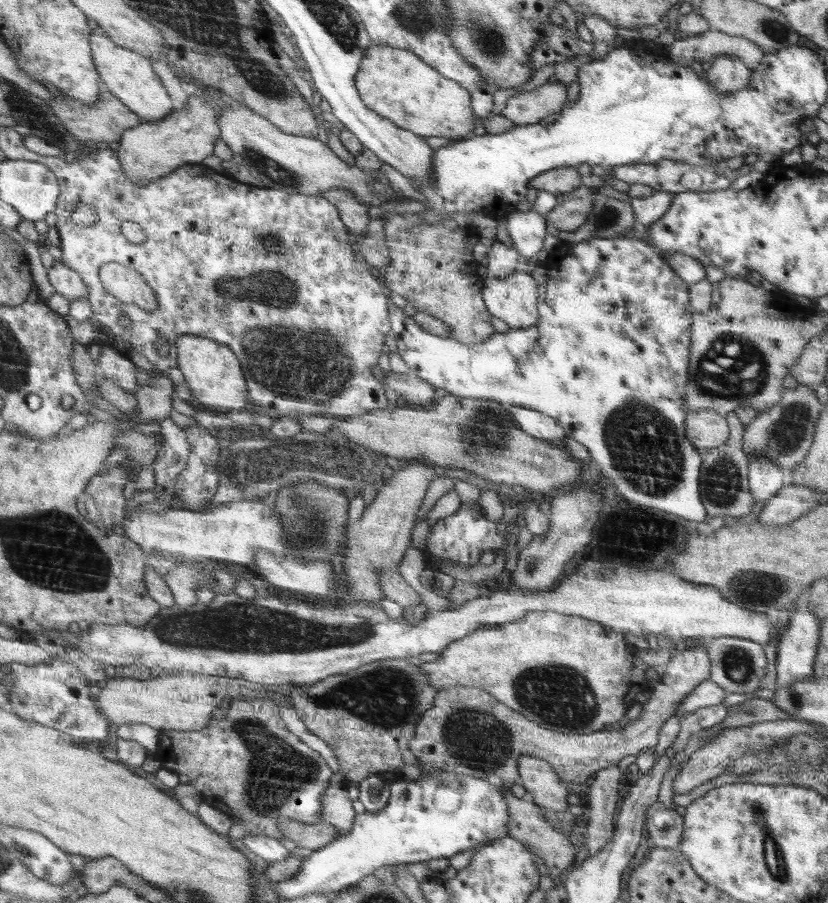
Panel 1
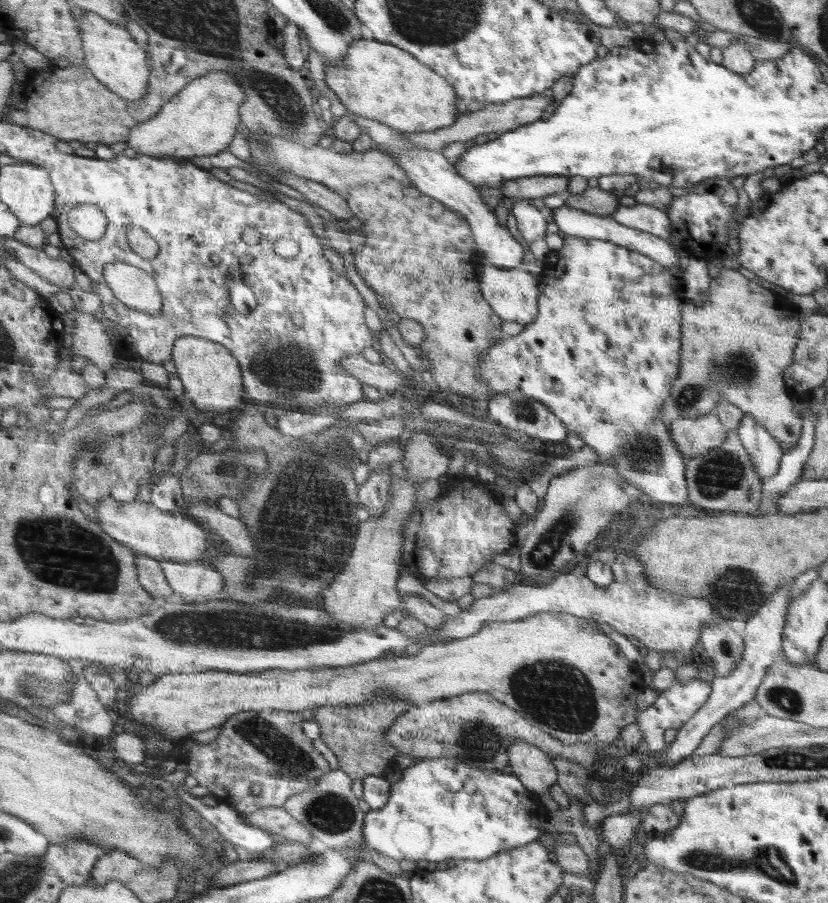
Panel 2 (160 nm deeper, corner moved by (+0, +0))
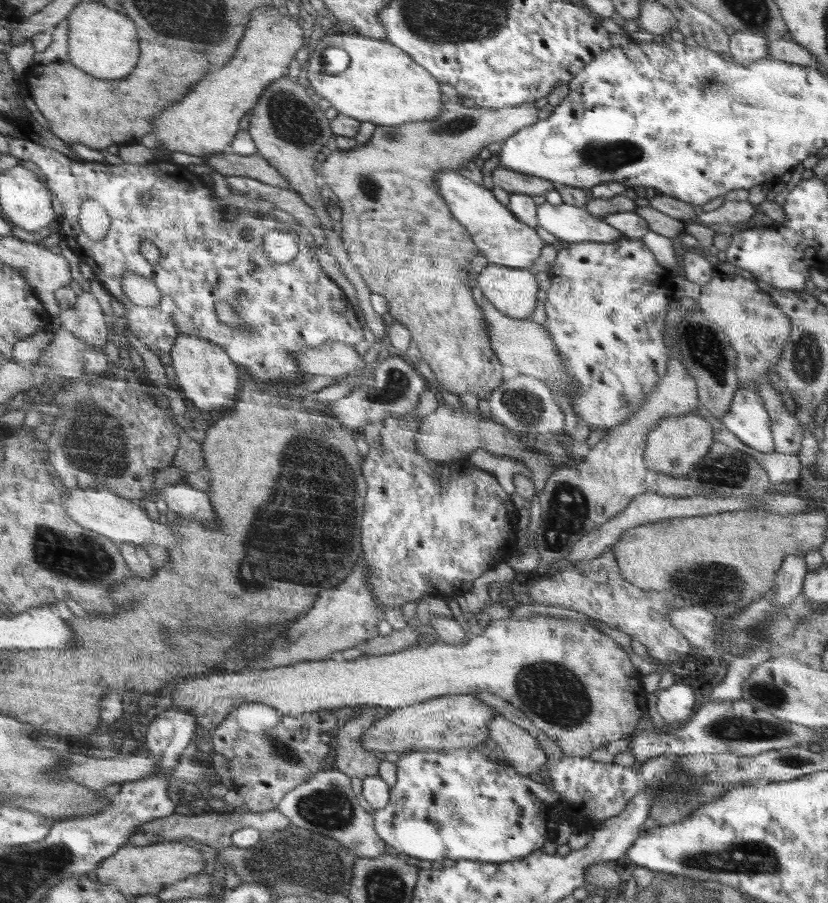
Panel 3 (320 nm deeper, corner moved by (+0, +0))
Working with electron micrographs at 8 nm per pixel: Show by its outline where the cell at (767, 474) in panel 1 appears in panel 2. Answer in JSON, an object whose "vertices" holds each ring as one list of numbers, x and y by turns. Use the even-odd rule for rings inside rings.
{"vertices":[[744,413,736,431,760,480,778,473,784,450,768,429]]}

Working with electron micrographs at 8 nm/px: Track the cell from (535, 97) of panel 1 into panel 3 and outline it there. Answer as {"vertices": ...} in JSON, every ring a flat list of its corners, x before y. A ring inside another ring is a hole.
{"vertices":[[450,102,449,104,446,104,446,106,443,108,442,114,438,115,436,119,432,119,429,121,422,121,422,122,412,122,412,123,402,123,399,125,394,126,386,126,386,125,377,125,377,128,372,133,372,136,370,137,370,140,366,144,356,146,352,149,348,150,337,150,327,153,327,159,322,164,315,164,315,167,318,167,319,176,322,176,323,182,327,183,328,186,332,189,332,192,338,196,341,208,343,209,342,213,342,219,341,223,343,226,343,231,341,233,341,241,343,242,343,246,347,249,347,257,350,259,350,262,353,262,356,265,356,268,358,269,358,272,361,274,361,277,364,279,364,282,366,283,366,286,371,290,372,293,380,294,380,296,384,296,389,304,389,313,393,316,394,321,398,321,402,323,408,330,410,331,410,334,412,335,412,338,414,339,414,342,416,342,421,358,423,358,426,361,426,364,430,366,432,369,432,372,436,375,436,380,444,386,446,390,448,390,451,393,454,393,459,396,463,396,467,392,473,392,474,394,477,394,479,399,484,400,484,398,488,398,500,384,503,382,502,378,502,367,501,361,497,359,497,355,494,351,494,348,492,347,492,337,489,336,489,325,488,321,485,320,484,315,484,309,480,307,480,305,477,304,477,302,474,302,472,300,472,290,470,290,470,286,466,286,466,270,468,270,468,266,470,266,470,260,476,256,476,252,478,252,478,248,476,245,474,245,473,238,471,234,469,233,468,229,463,225,461,222,459,222,456,217,453,215,452,210,449,208,449,205,446,204,445,199,441,195,441,192,439,191,438,185,435,183,437,181,437,176,439,176,439,172,442,170,458,170,461,168,461,166,464,164,464,162,470,162,472,161,478,161,478,156,480,154,480,151,483,148,486,148,487,144,492,144,492,142,499,142,502,143,504,140,509,139,510,136,513,134,516,134,521,128,529,127,531,124,534,124,535,121,538,121,538,110,536,109,535,104,524,104,519,105,518,107,505,107,502,109,494,109,494,108,480,108,480,107,472,107,468,108,466,105,463,105,462,103,458,102]]}

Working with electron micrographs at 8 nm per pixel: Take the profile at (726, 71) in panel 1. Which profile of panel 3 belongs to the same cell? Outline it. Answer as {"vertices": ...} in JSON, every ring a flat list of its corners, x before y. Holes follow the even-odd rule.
{"vertices":[[730,31,729,51,738,64,749,65,767,56,769,38,758,32]]}

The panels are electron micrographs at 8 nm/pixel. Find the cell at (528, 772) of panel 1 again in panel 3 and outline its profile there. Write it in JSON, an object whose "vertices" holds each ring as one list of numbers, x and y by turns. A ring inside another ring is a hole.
{"vertices":[[500,714,490,724,490,730,490,737,504,752,508,766,517,769,524,776,532,772,538,774,540,766,548,764,549,754,541,747,537,737,520,725]]}

